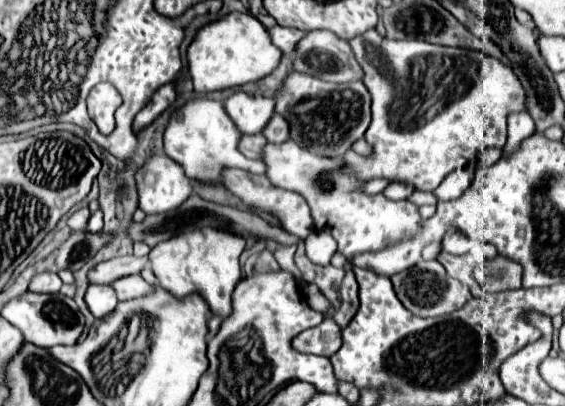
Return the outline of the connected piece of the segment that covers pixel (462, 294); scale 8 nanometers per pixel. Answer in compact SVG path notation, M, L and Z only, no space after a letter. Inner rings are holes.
M421 260L417 262L417 266L403 270L399 274L393 274L389 278L393 282L393 290L397 294L397 298L401 300L401 304L413 312L415 316L443 316L443 314L451 314L455 310L459 310L467 300L473 298L471 290L465 288L461 282L457 282L455 278L447 276L445 268L437 262L437 260Z

